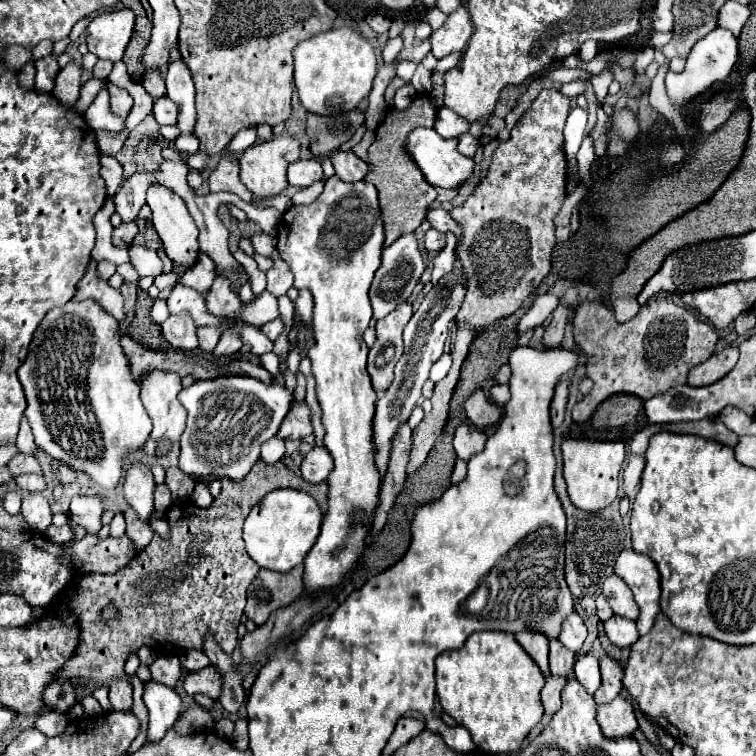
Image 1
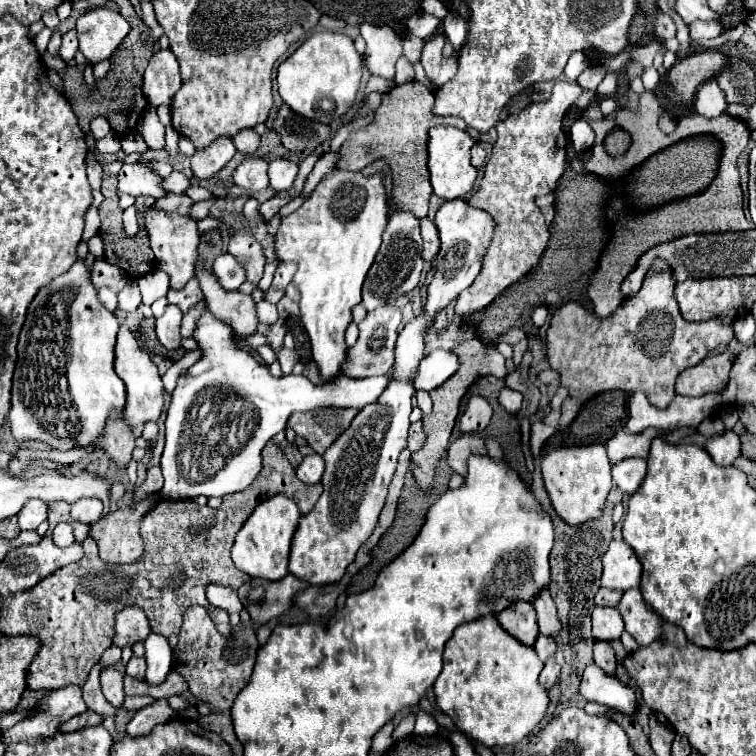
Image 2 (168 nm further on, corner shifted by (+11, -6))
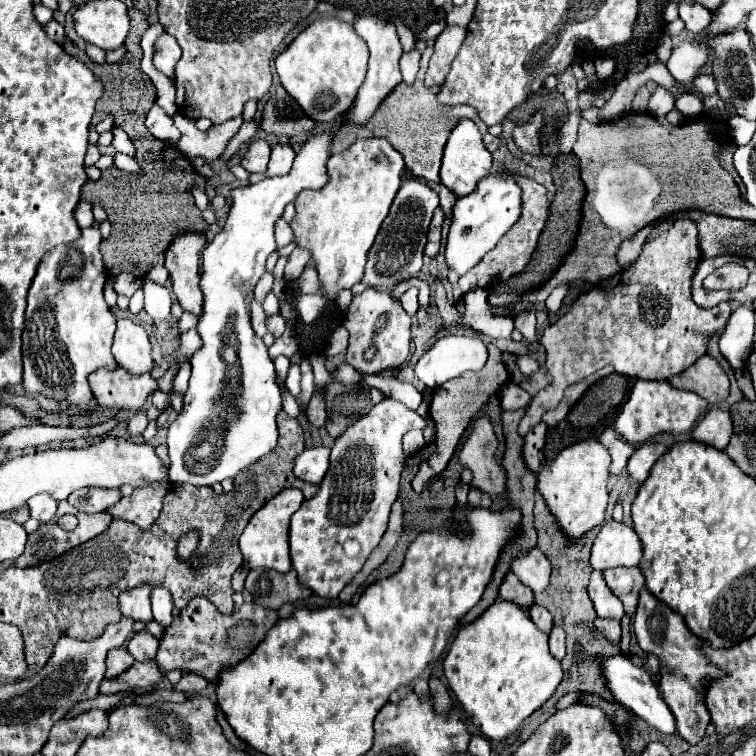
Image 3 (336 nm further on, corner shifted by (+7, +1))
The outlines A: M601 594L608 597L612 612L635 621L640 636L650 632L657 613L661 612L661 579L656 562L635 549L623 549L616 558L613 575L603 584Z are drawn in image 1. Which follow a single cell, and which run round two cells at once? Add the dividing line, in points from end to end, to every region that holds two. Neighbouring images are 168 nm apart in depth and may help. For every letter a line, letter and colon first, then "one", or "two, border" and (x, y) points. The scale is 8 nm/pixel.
A: two, border (613, 574), (632, 593), (639, 611), (636, 621)

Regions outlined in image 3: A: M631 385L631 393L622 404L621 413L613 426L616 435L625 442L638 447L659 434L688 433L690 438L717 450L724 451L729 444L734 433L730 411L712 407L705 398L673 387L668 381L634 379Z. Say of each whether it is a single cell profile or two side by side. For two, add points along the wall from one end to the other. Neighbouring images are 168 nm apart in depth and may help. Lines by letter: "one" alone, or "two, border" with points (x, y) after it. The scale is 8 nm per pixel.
A: two, border (710, 406), (698, 420), (689, 433)

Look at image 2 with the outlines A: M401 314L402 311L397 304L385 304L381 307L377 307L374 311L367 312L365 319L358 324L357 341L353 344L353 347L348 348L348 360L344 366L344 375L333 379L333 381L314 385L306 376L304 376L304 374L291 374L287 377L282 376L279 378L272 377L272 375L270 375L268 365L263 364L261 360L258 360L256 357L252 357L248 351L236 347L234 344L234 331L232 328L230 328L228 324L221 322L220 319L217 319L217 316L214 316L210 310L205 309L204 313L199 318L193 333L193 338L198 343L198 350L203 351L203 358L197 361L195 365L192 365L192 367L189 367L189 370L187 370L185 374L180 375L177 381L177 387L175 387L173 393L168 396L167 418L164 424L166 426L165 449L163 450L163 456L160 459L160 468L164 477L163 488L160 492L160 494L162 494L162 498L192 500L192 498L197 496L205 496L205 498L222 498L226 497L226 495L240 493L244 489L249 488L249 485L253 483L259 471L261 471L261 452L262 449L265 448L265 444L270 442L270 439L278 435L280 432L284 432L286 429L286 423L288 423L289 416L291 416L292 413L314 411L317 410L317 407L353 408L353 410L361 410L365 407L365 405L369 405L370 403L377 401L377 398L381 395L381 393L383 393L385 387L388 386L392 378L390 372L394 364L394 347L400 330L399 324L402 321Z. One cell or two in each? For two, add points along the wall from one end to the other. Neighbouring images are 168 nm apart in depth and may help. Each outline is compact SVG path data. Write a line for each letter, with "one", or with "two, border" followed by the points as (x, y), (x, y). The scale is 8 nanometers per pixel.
A: two, border (389, 374), (365, 378), (344, 375)

